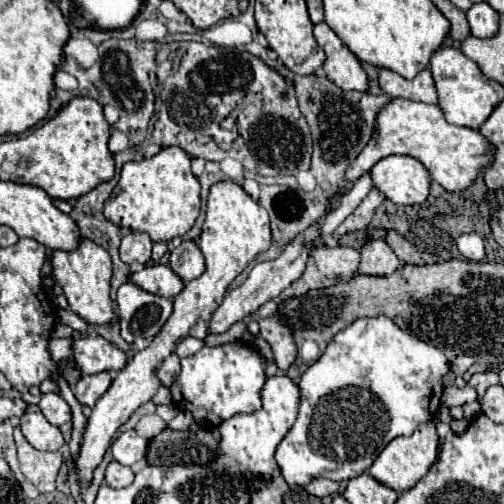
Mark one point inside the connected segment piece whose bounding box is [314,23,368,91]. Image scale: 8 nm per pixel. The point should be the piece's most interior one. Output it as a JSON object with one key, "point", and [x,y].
{"point":[341,66]}

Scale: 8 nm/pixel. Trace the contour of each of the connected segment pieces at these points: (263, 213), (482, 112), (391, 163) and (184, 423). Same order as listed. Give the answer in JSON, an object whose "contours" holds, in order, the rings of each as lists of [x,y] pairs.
{"contours":[[[[218,181],[210,187],[208,195],[208,209],[206,221],[198,239],[198,247],[206,259],[206,269],[200,277],[184,283],[184,289],[172,297],[172,313],[168,321],[162,325],[160,333],[152,339],[148,347],[134,353],[132,361],[116,373],[110,389],[96,401],[92,415],[88,419],[88,429],[84,431],[84,443],[80,447],[80,455],[76,459],[76,469],[82,485],[90,483],[92,469],[102,461],[110,441],[120,425],[128,421],[128,417],[144,403],[148,403],[160,387],[158,381],[158,367],[166,355],[174,353],[176,345],[186,337],[204,339],[208,335],[208,323],[212,313],[224,299],[226,287],[234,281],[234,277],[262,251],[270,247],[270,221],[268,211],[260,207],[252,197],[234,181]]],[[[442,47],[434,51],[430,57],[430,71],[438,91],[438,107],[442,109],[448,123],[478,129],[490,117],[490,111],[494,111],[494,107],[502,101],[502,85],[482,75],[478,65],[460,49]]],[[[388,155],[380,159],[372,169],[370,169],[372,183],[378,191],[386,195],[396,205],[414,205],[414,203],[424,203],[428,193],[430,193],[430,175],[424,169],[424,165],[408,155]]],[[[180,411],[168,425],[170,427],[174,427],[174,429],[180,429],[180,431],[186,431],[188,427],[190,427],[190,423],[194,421],[194,417],[192,417],[192,413],[188,413],[188,411]]]]}

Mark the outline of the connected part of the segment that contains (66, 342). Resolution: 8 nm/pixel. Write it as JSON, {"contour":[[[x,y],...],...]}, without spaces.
{"contour":[[[50,339],[48,341],[48,351],[52,359],[58,363],[64,363],[70,359],[70,339]]]}

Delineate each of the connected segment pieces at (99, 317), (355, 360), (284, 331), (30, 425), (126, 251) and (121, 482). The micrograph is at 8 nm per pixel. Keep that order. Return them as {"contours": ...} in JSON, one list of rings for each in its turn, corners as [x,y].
{"contours":[[[[80,237],[80,243],[74,251],[50,251],[50,265],[52,277],[56,285],[62,287],[74,313],[78,313],[88,323],[108,323],[114,319],[114,307],[110,301],[112,261],[106,249],[86,237]]],[[[366,317],[356,319],[338,331],[326,351],[300,377],[300,413],[288,435],[276,449],[276,463],[288,485],[306,485],[316,477],[348,481],[364,473],[378,453],[396,437],[408,437],[414,429],[430,421],[442,397],[442,377],[450,371],[448,359],[436,347],[402,331],[392,319]]],[[[270,315],[264,321],[260,321],[260,335],[268,341],[276,367],[286,371],[296,355],[296,347],[294,347],[290,329],[282,323],[278,315]]],[[[28,411],[22,415],[20,427],[28,443],[40,451],[58,451],[64,445],[60,429],[52,425],[40,411]]],[[[128,233],[120,243],[120,259],[124,263],[148,263],[152,253],[152,241],[146,233]]],[[[112,461],[112,463],[108,465],[108,469],[106,469],[104,479],[106,479],[106,485],[108,485],[108,487],[118,489],[118,487],[128,487],[128,485],[134,481],[134,473],[132,473],[130,467],[124,467],[124,465]]]]}

